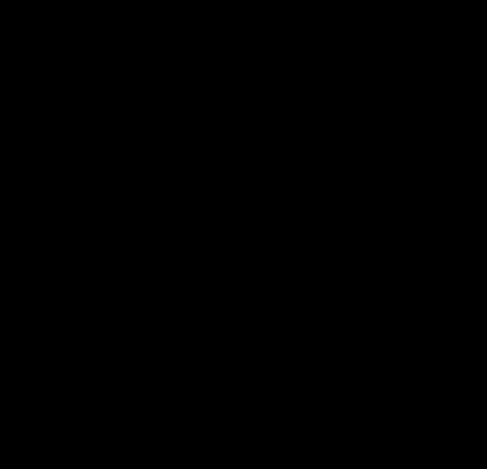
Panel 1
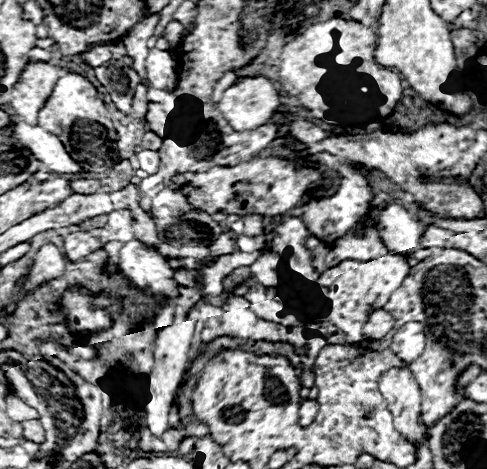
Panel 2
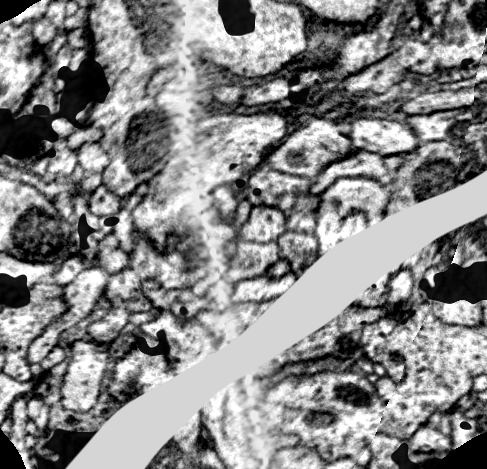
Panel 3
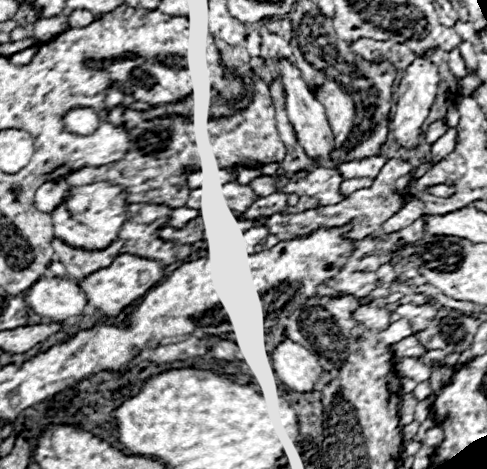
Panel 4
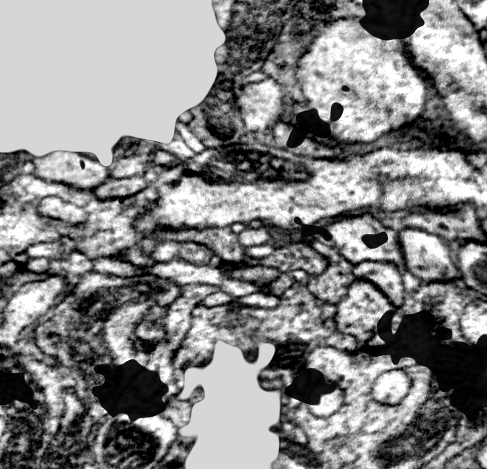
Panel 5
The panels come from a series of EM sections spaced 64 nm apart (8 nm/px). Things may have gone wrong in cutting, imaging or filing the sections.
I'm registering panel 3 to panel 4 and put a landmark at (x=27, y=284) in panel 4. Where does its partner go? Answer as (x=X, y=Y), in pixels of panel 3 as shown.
(x=428, y=151)

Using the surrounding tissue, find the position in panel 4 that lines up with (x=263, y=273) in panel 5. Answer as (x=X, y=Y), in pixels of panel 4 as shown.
(x=239, y=202)

